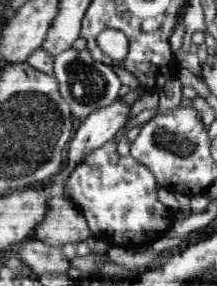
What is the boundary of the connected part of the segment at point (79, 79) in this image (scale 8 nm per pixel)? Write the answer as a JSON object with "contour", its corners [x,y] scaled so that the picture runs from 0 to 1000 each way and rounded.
{"contour":[[[323,168],[244,199],[249,266],[276,290],[281,339],[318,360],[341,399],[341,420],[373,427],[415,399],[442,395],[456,381],[479,381],[498,364],[544,343],[553,322],[548,266],[488,231],[475,217],[456,217],[429,203],[406,171],[359,178]]]}

